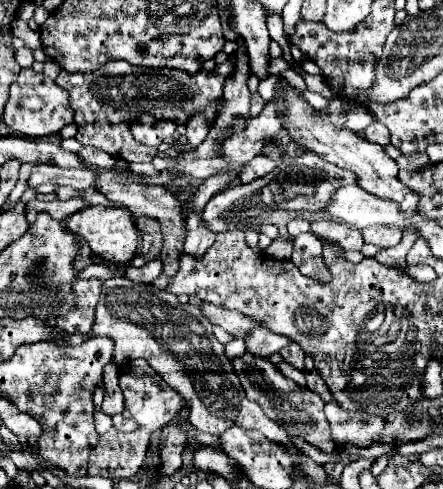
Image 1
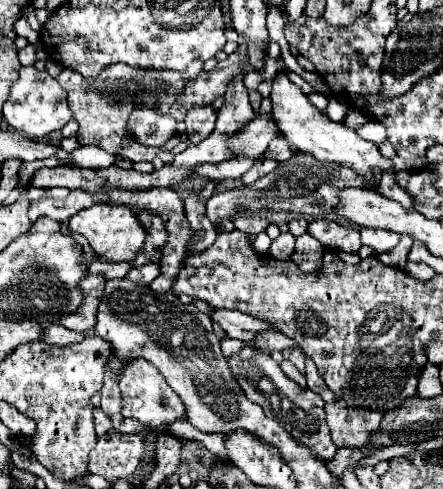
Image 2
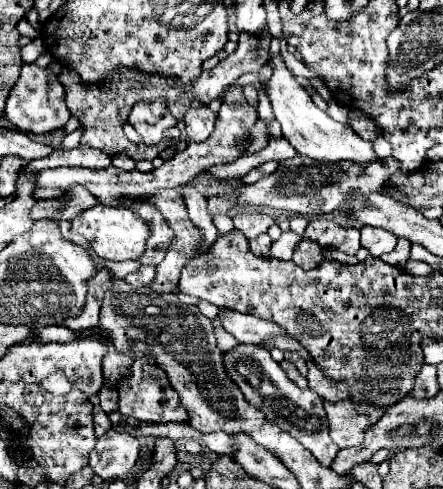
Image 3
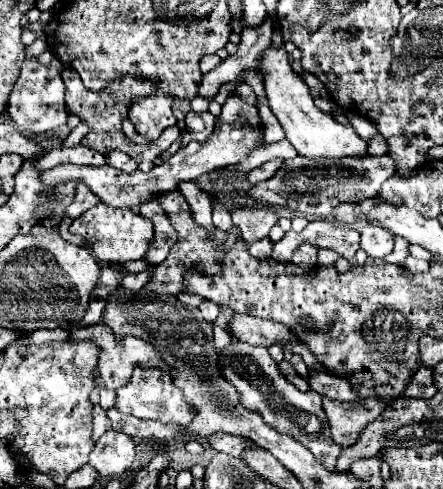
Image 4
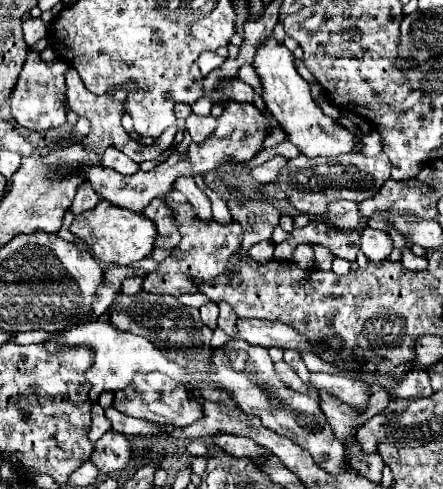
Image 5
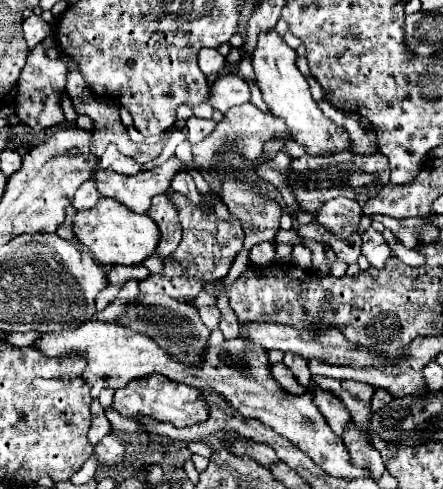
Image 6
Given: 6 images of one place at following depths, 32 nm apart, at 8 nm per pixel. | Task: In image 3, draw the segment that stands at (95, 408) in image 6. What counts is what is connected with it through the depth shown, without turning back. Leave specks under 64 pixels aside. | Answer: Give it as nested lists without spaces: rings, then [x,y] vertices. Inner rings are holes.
[[[100,406],[94,408],[94,428],[96,428],[96,436],[98,438],[112,428],[112,422],[110,422],[108,414],[104,414],[104,410]]]

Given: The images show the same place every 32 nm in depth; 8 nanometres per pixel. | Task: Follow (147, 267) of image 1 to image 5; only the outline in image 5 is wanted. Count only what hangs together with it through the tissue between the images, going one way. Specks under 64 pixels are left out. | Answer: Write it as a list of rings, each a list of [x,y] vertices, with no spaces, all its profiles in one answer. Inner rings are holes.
[[[134,276],[134,278],[126,278],[126,280],[122,282],[122,294],[126,294],[126,296],[134,296],[136,292],[140,292],[144,278],[146,278],[146,276]]]

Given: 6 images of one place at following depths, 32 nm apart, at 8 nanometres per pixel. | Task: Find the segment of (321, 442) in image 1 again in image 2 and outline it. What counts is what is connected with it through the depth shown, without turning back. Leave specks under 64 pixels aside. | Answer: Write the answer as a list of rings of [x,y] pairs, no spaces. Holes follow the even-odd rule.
[[[246,346],[236,356],[230,356],[230,370],[234,378],[240,382],[246,398],[260,404],[268,418],[274,418],[292,438],[298,438],[304,446],[314,450],[324,462],[334,458],[338,448],[330,440],[330,428],[326,424],[324,414],[324,400],[318,394],[314,394],[308,388],[300,388],[296,382],[282,374],[280,366],[270,358],[270,354],[256,352],[250,346]]]

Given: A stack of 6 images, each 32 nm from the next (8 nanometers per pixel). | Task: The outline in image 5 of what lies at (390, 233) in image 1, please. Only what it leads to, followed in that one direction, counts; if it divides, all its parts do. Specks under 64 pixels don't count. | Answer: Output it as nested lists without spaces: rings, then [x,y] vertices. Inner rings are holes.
[[[366,226],[362,230],[362,242],[360,242],[362,252],[368,256],[370,262],[374,264],[382,264],[382,260],[386,260],[392,252],[392,238],[386,230],[376,230]]]

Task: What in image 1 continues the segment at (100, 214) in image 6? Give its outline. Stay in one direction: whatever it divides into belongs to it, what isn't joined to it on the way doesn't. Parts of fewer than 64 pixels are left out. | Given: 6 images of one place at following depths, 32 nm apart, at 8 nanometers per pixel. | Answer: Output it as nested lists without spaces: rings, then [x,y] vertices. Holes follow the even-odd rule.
[[[86,206],[74,214],[70,214],[66,218],[66,226],[70,232],[78,234],[80,238],[84,238],[90,246],[90,250],[104,262],[112,262],[112,264],[126,264],[132,260],[138,244],[140,244],[140,236],[134,228],[134,220],[132,214],[126,208],[104,208],[104,206]]]

